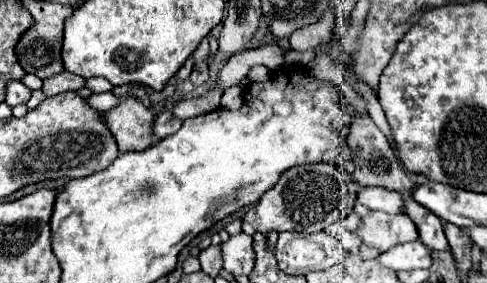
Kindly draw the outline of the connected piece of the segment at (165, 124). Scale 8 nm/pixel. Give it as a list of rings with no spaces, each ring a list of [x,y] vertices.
[[[170,112],[158,114],[156,120],[154,120],[154,138],[156,138],[156,142],[170,136],[170,134],[174,134],[174,132],[178,132],[180,126],[182,126],[182,120],[176,120]]]

